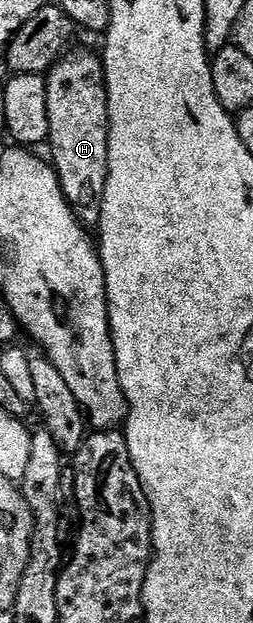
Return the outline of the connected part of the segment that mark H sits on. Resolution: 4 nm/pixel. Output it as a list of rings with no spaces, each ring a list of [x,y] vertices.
[[[79,49],[68,51],[59,58],[59,62],[52,67],[45,77],[47,83],[47,110],[49,111],[49,135],[47,141],[51,145],[50,164],[56,173],[59,174],[59,182],[61,183],[61,191],[65,195],[65,199],[69,203],[69,207],[73,211],[73,215],[80,223],[88,227],[98,226],[101,219],[101,199],[105,195],[105,183],[109,175],[109,131],[107,130],[107,83],[103,80],[103,63],[98,52],[90,53],[87,49]]]

